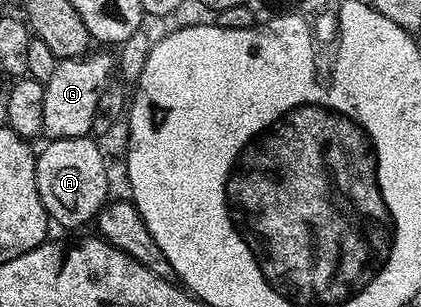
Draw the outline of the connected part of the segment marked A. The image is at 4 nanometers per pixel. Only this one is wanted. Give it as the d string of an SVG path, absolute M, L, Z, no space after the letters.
M81 135L71 139L51 139L45 145L47 147L36 155L36 185L40 201L53 222L55 219L62 227L82 227L89 219L91 222L108 202L106 194L110 191L110 179L106 176L106 159L94 137Z

